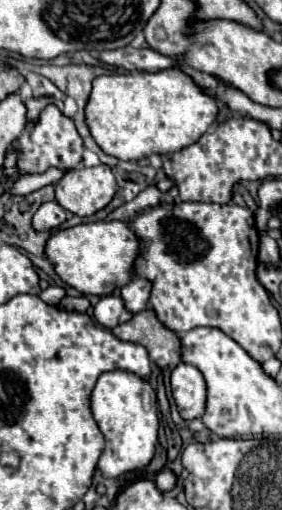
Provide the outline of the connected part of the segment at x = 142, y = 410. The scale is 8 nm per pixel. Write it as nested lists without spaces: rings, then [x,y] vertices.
[[[107,371],[97,379],[91,393],[91,411],[107,441],[97,465],[101,475],[121,477],[123,473],[145,469],[155,455],[159,431],[159,407],[153,385],[131,371]]]

